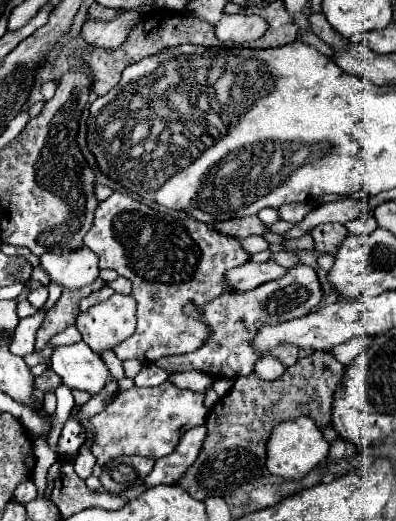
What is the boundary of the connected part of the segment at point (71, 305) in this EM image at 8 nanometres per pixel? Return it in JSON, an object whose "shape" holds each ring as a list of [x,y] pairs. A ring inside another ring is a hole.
{"shape":[[[96,279],[94,283],[84,285],[82,289],[64,289],[62,297],[56,301],[56,305],[52,309],[48,309],[44,323],[38,329],[38,333],[36,333],[36,349],[44,349],[52,335],[60,333],[68,325],[74,325],[76,315],[80,313],[80,309],[78,309],[80,299],[84,299],[90,293],[98,291],[102,285],[104,285],[104,281]]]}

